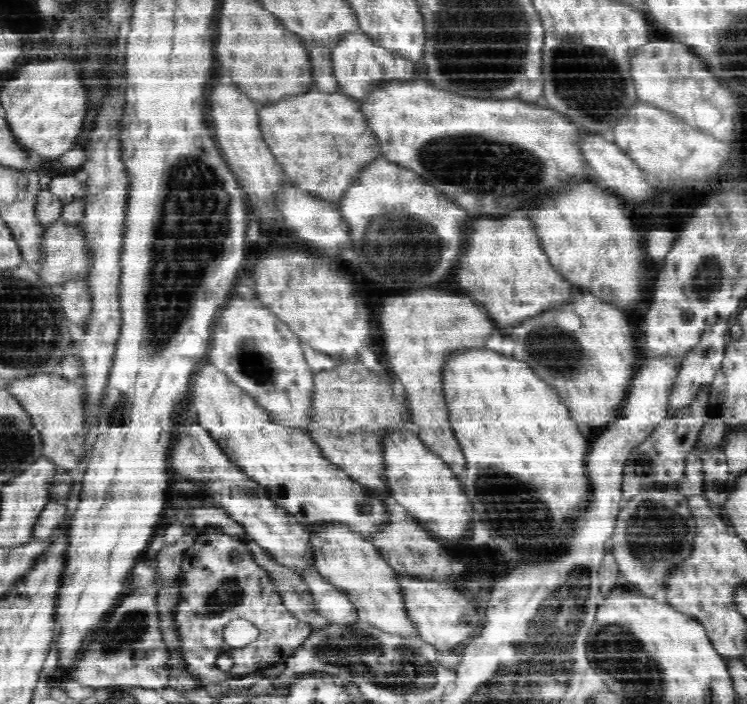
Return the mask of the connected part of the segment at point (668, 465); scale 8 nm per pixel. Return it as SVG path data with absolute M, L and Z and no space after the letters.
M712 382L702 383L692 397L692 400L680 407L673 415L669 415L652 431L652 434L642 441L638 448L630 454L626 468L624 468L624 482L622 482L622 498L630 500L640 490L648 490L648 486L680 486L686 478L686 458L693 454L697 439L697 432L702 428L708 414L710 404L710 390Z

